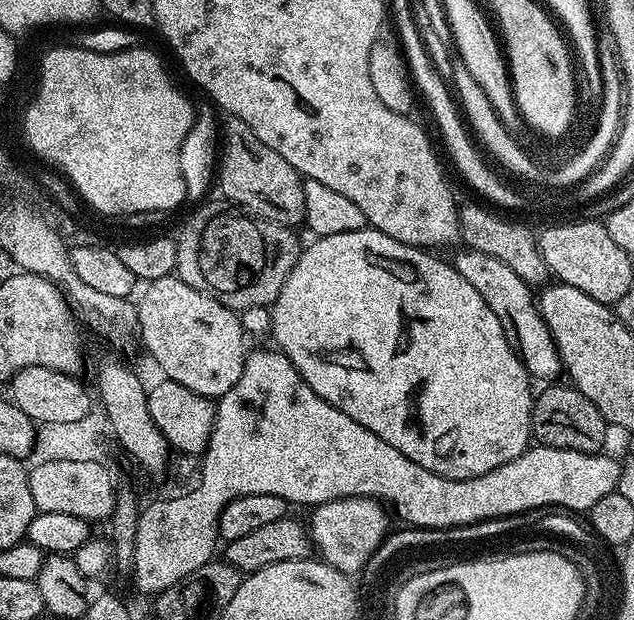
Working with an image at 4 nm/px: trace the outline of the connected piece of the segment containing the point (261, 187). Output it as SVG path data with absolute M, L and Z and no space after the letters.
M229 116L223 124L223 135L219 140L219 180L221 176L221 192L228 203L244 210L246 213L262 216L265 220L270 220L276 224L286 226L297 226L304 221L305 211L303 210L303 186L304 181L301 173L287 162L271 146L259 142L259 138L247 126L247 122L240 120L238 116Z

